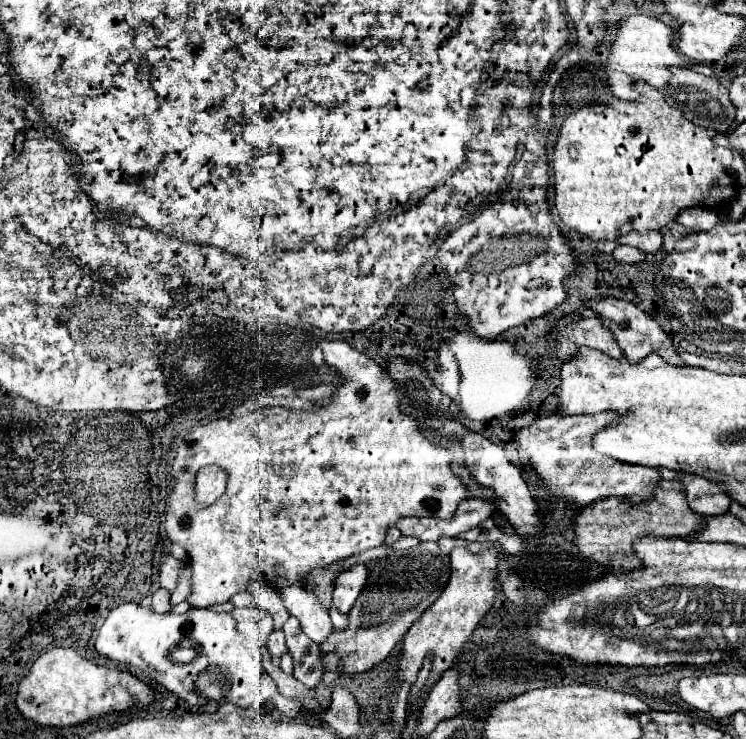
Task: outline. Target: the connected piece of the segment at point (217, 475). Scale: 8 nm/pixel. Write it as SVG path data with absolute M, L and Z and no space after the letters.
M220 466L200 468L194 488L198 508L206 508L214 504L224 494L224 486L226 486L226 472Z

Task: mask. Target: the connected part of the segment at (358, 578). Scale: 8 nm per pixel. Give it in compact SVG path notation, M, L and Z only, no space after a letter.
M356 564L340 572L338 580L334 580L334 594L332 594L334 608L342 614L348 614L352 610L352 604L356 602L356 596L360 596L366 580L368 580L368 568L364 564Z

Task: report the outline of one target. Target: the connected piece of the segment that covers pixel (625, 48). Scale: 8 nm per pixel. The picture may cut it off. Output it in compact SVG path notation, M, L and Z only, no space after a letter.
M642 14L626 18L626 22L618 28L616 44L612 44L612 48L608 50L606 74L610 78L612 94L624 100L638 100L638 92L634 90L636 82L646 82L662 90L670 84L672 66L692 66L688 56L680 56L676 50L676 30L660 18L650 18Z

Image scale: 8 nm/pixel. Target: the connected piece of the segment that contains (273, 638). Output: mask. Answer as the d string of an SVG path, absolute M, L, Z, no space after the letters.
M272 632L267 639L267 647L271 657L282 657L284 653L287 653L287 646L283 632Z

